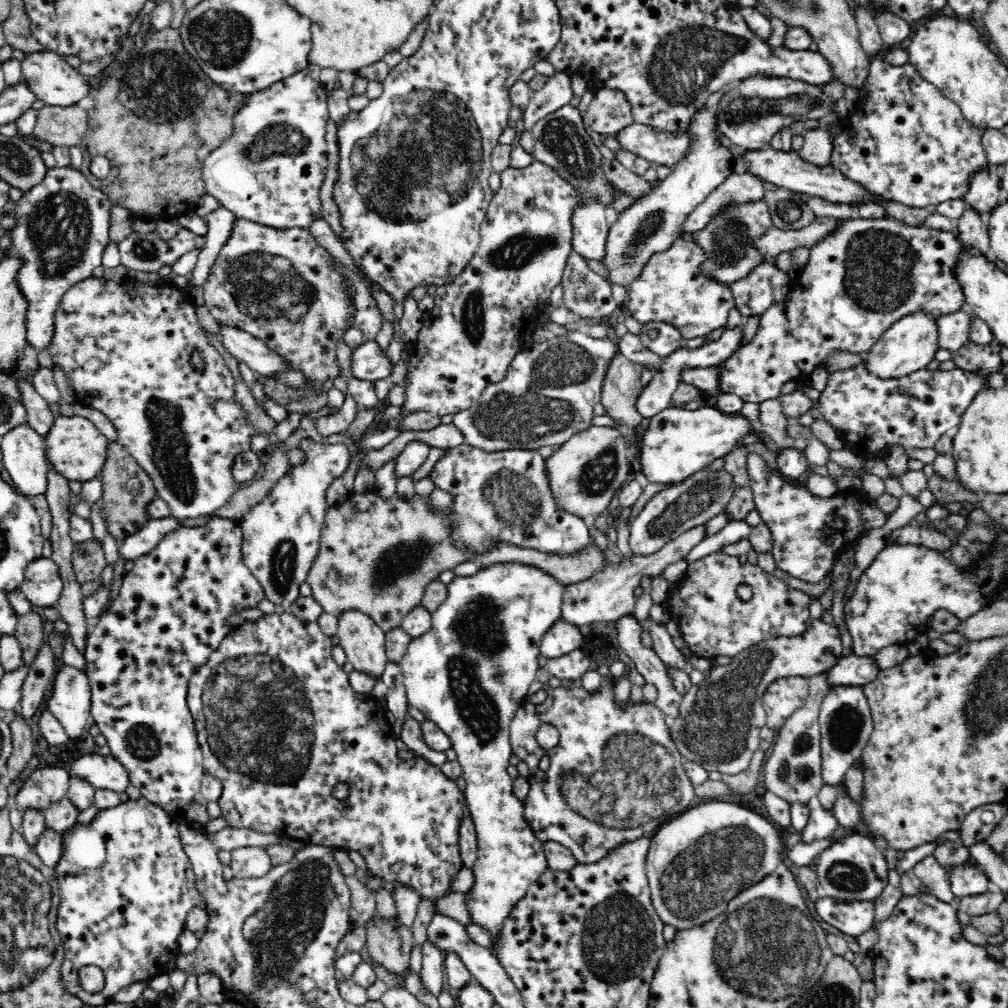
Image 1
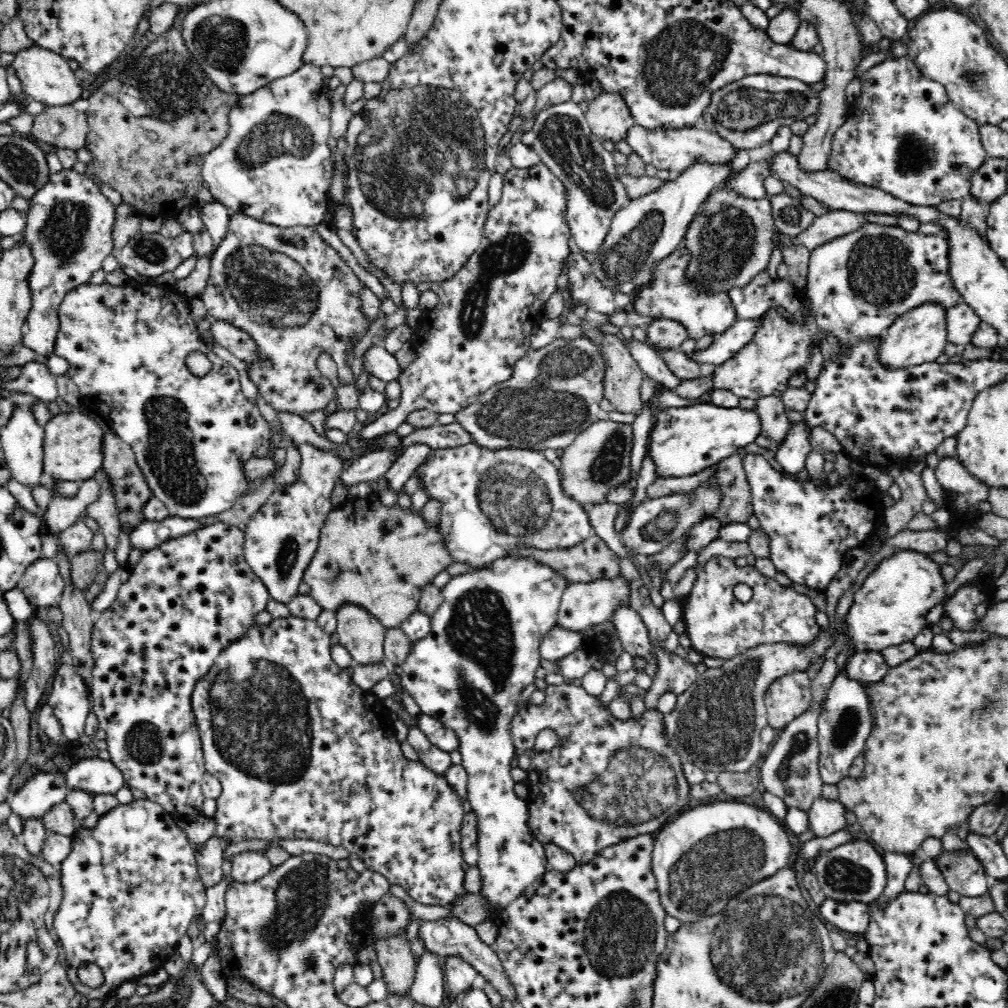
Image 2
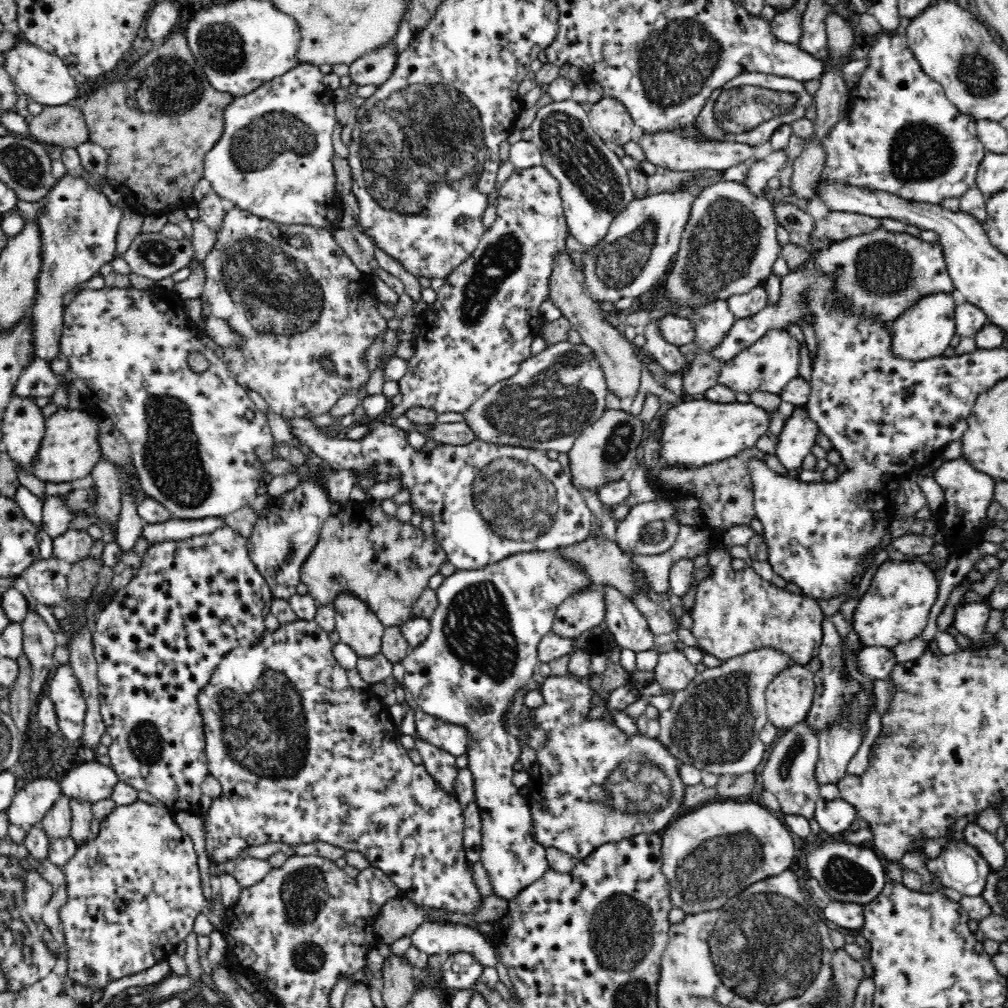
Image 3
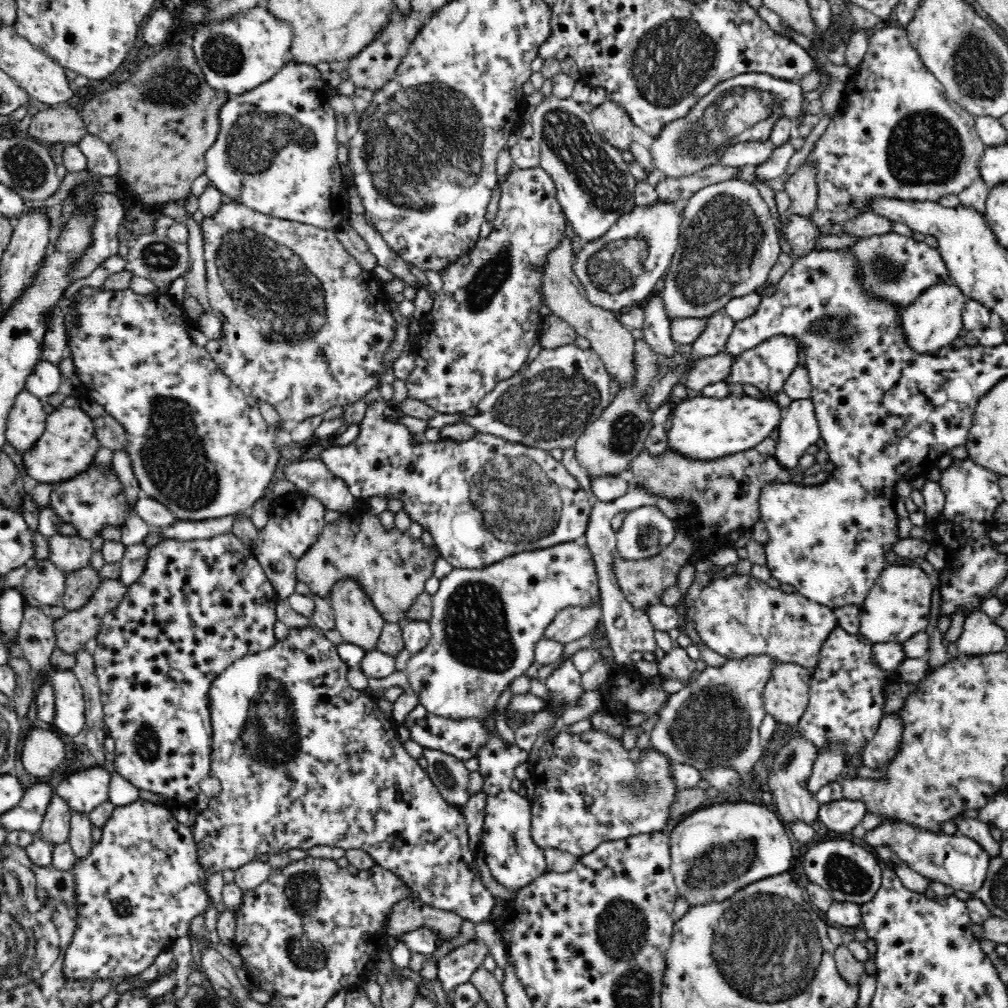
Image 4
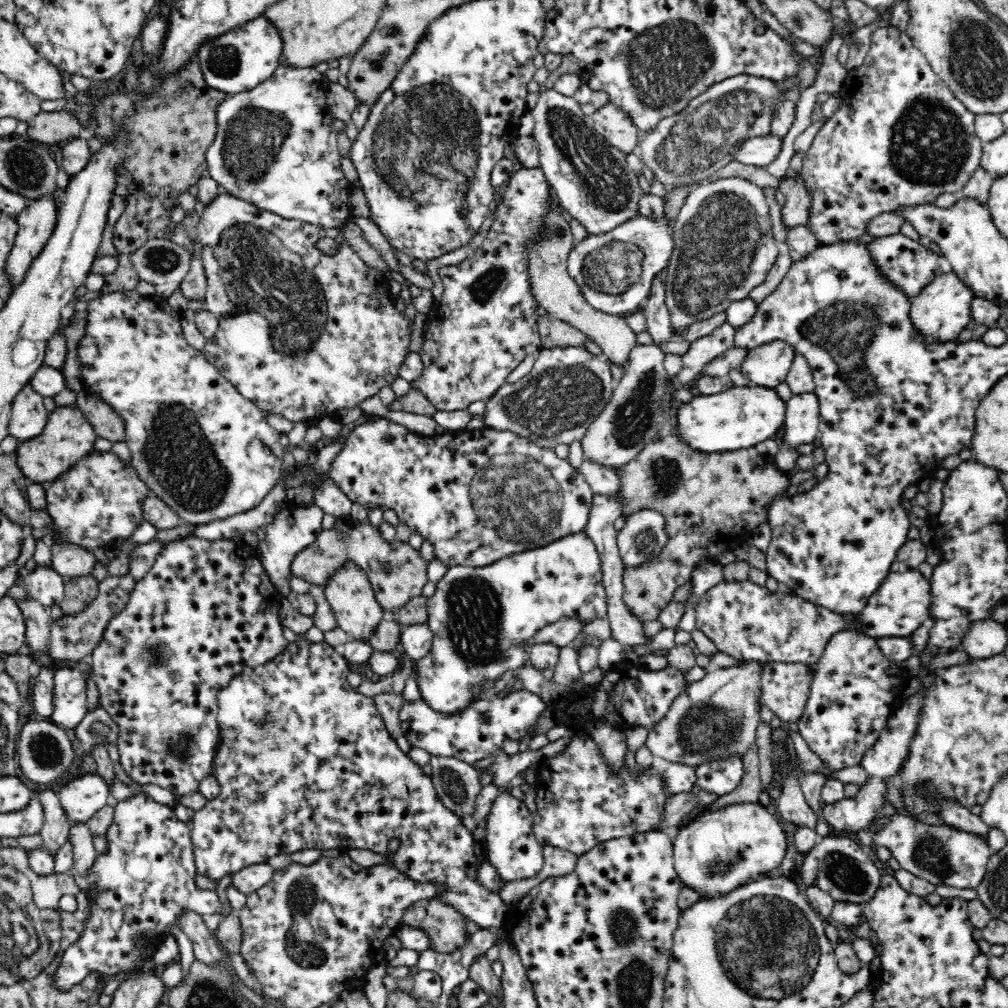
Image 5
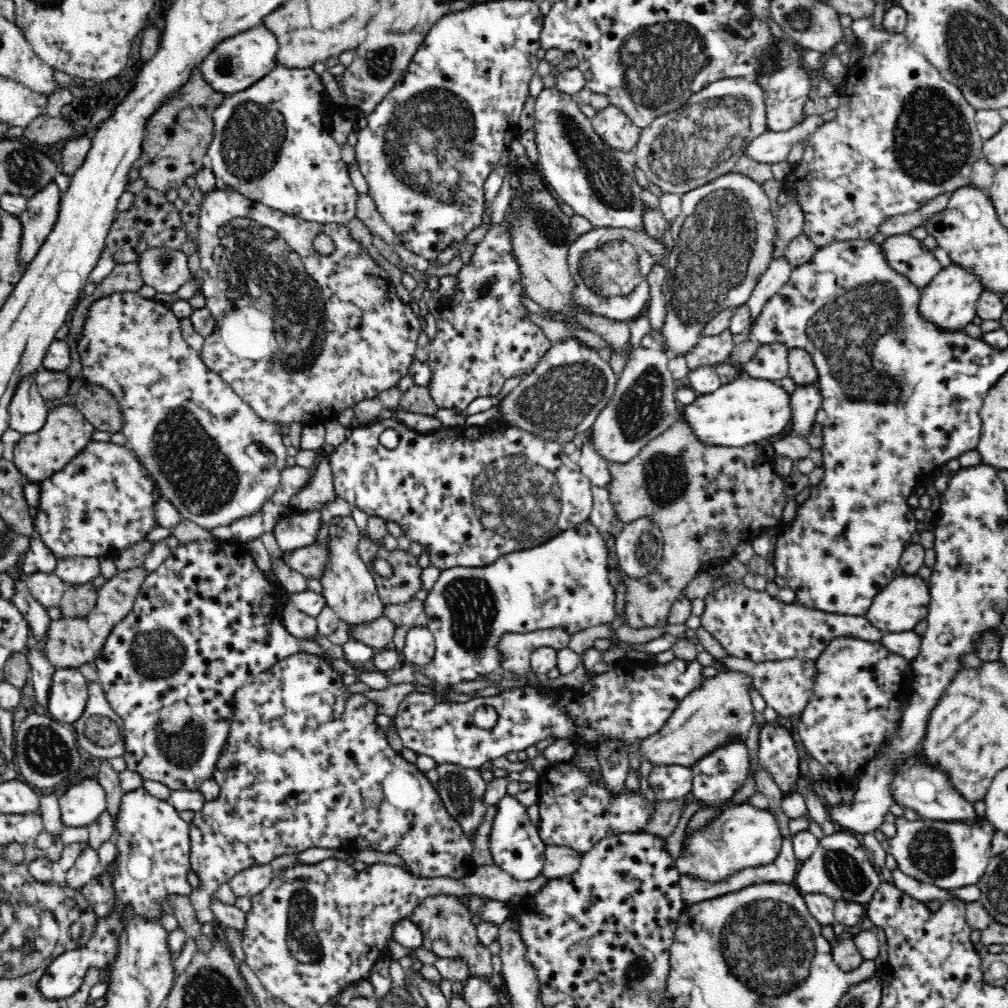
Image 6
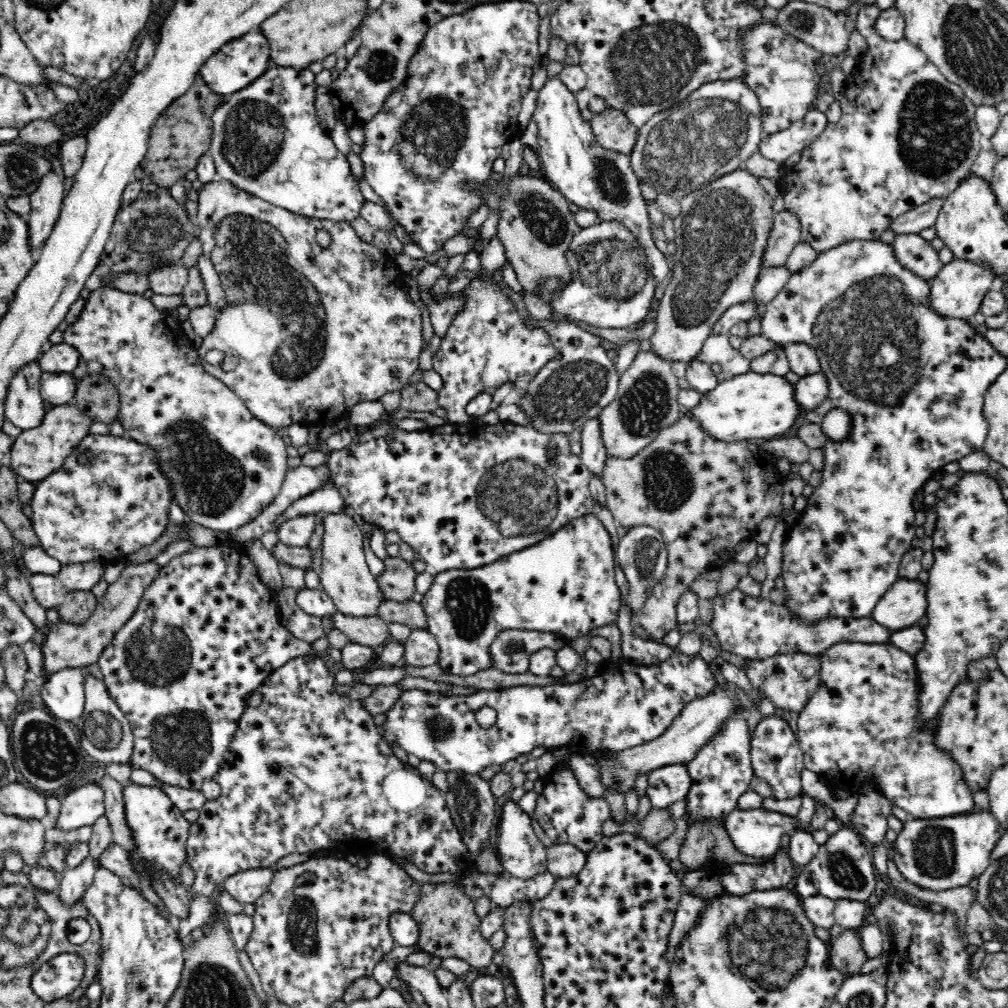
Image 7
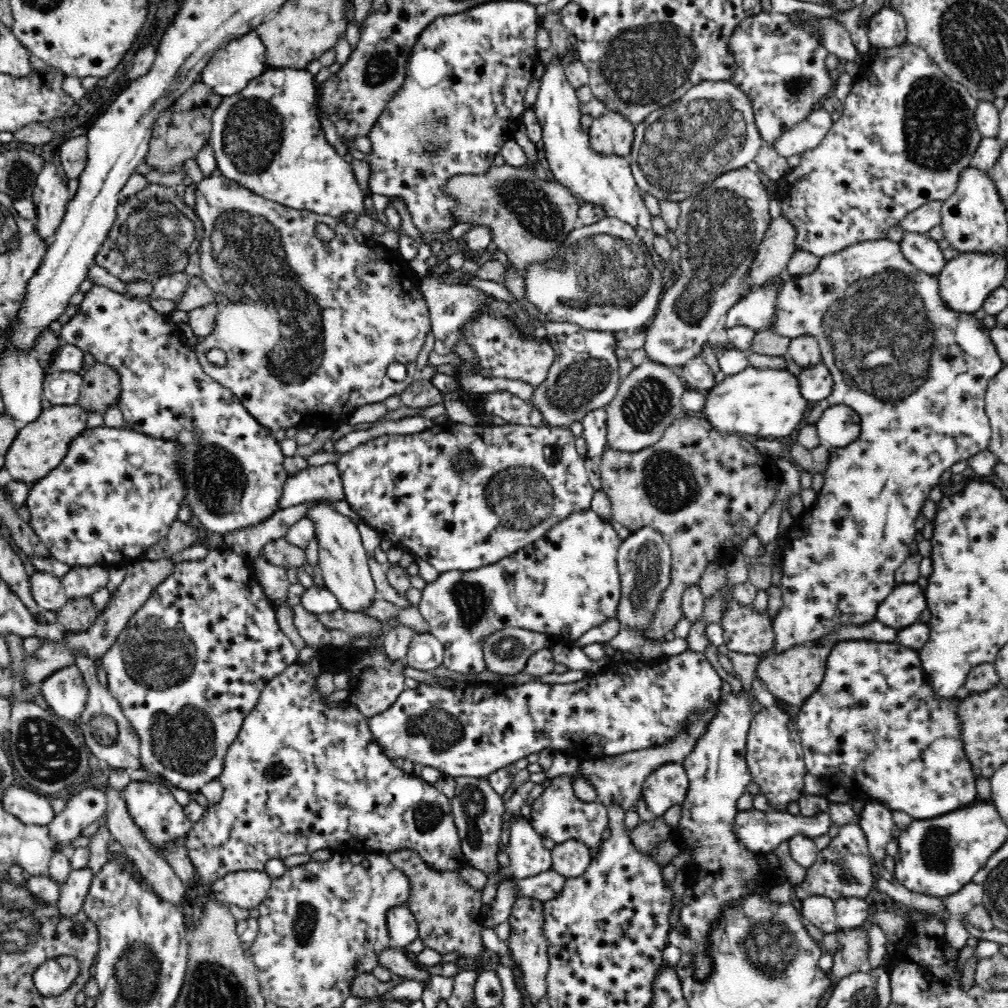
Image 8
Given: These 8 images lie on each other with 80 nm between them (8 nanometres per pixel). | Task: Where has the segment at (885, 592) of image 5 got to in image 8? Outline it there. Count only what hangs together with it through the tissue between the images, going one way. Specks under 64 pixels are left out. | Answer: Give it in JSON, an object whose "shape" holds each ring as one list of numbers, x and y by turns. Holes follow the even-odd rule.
{"shape":[[917,582,896,584,878,604,876,620,899,630,919,622,918,616,926,609,925,590]]}

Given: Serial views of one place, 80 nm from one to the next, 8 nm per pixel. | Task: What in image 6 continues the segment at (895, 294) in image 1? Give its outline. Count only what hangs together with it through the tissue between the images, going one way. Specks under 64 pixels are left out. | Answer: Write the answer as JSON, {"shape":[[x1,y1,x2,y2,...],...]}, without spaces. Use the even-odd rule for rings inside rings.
{"shape":[[908,233,886,237,880,246,887,264,918,288,923,289,943,270,932,249],[781,343,761,345,756,354,742,365,743,376,779,381,789,370,789,349]]}

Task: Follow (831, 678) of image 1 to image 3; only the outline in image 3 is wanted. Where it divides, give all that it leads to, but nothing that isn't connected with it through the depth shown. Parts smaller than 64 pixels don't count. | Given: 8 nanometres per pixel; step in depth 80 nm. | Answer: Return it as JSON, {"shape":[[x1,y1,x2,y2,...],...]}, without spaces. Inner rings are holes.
{"shape":[[886,647,860,648,855,662,858,672,873,681,888,680,892,668,896,666,894,653]]}

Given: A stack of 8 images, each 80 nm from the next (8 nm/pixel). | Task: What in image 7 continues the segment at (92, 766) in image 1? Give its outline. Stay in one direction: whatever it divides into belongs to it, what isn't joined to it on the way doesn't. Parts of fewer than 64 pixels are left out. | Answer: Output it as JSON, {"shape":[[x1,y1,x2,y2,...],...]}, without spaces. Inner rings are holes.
{"shape":[[88,782,68,792,60,804,61,812,56,824,60,830,92,826,105,816,104,791,95,782]]}

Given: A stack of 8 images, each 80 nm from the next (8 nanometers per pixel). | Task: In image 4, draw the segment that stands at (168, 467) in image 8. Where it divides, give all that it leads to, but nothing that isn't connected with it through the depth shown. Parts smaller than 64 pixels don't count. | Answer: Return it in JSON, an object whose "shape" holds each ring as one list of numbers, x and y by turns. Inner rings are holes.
{"shape":[[92,464,88,470,81,472,72,480,53,484,50,495,51,507,59,514,60,521,74,524,77,534,82,538,94,538,101,534,103,524,122,526,126,516,126,497,114,469,102,471]]}

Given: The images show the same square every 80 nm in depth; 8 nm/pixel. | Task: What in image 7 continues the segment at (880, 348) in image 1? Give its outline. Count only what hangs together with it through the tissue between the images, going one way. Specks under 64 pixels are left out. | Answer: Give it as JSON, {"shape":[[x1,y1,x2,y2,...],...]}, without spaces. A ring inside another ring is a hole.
{"shape":[[955,259,950,264,944,265,940,273,930,281,928,307,942,318,972,321,974,314,980,311,984,294,990,290,994,279,995,274,991,270,972,262]]}

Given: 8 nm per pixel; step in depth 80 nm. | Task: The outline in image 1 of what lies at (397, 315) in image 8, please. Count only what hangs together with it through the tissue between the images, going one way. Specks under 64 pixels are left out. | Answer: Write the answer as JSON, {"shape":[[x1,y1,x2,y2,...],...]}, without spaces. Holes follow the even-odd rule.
{"shape":[[237,219,236,226,232,230,232,234,228,238,228,242,224,244,224,247,220,251,219,258,213,265,210,277,207,282,203,284,204,288,204,300,205,307,210,311,210,315,214,317,221,325,226,325,232,328,239,328,244,330,252,336,262,340,270,349,278,352,280,356,284,357,284,360,294,368,301,368,305,375,313,382,313,391,306,393,306,391,296,391,296,389,290,389,286,385,282,385,280,381,276,379,264,379,264,392,270,398,273,398,278,404,286,404,288,400,306,400,306,398,312,398,314,394,318,394,322,390,322,384,326,378,336,379,339,374,339,369,336,364,338,360,336,359,336,344,340,342,343,338,343,334,350,326,350,322,353,319,350,317,354,312,352,311,352,306,350,305,350,298,346,295,346,288,342,285,343,278,340,274,334,272,332,268,333,260,328,251,324,250,322,246,316,244,316,240,312,238,308,229,304,228,288,228,288,230,276,230,274,228,268,228,261,226,260,224,255,224,249,220]]}

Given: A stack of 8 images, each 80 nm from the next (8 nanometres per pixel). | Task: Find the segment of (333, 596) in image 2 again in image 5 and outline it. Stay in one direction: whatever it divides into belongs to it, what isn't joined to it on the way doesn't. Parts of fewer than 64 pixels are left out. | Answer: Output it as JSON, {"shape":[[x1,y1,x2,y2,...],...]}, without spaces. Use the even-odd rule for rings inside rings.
{"shape":[[351,516,352,530,343,532,333,526,324,529,316,542,300,551,291,564,291,572,311,585,326,586,329,578,348,563,360,567,374,591,376,601,387,617,400,610,411,598,422,595,422,587,428,582,426,573,428,562,424,560,423,550,414,549,408,542,399,539,386,540,380,529,369,520,364,523,355,522]]}

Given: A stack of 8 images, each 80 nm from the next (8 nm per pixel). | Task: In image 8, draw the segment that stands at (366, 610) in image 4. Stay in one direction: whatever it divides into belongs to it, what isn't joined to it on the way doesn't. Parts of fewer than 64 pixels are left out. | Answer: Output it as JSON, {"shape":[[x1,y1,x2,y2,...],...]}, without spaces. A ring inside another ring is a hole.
{"shape":[[324,503,312,505,308,509,307,517,312,520,318,538,323,586,334,594,340,609,365,612,375,599,379,598,379,594,369,569,368,553,362,545,358,526,349,516,340,514]]}

